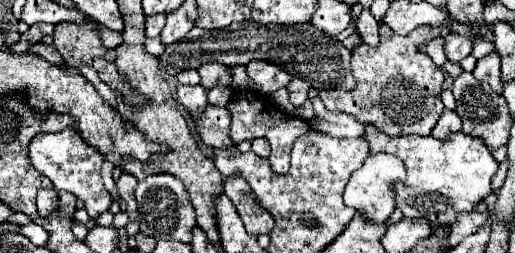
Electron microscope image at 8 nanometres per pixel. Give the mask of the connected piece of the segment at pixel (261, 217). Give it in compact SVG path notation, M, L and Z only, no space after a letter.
M235 174L235 176L225 178L223 190L231 198L231 202L235 204L249 234L255 234L255 236L257 234L271 234L271 230L275 226L273 216L267 210L263 210L263 206L255 200L255 192L251 190L249 182L243 176Z

